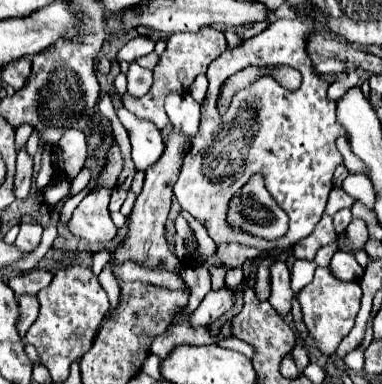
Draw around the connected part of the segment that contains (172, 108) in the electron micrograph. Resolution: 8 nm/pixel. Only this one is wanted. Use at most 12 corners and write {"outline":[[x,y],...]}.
{"outline":[[167,94],[169,122],[193,140],[199,104],[191,94]]}

